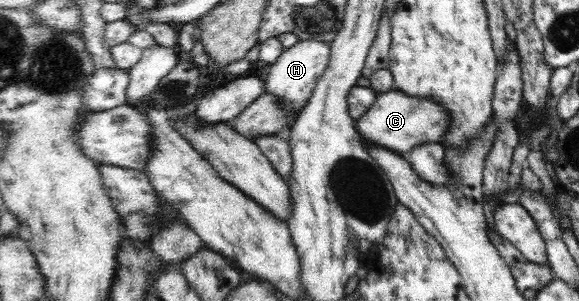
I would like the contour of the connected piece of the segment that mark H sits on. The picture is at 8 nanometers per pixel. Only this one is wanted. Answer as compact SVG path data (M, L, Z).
M298 40L293 46L286 48L271 65L268 77L265 79L265 91L281 97L283 105L288 110L292 110L297 118L316 82L320 79L320 76L323 76L330 61L330 54L331 45L329 41Z

